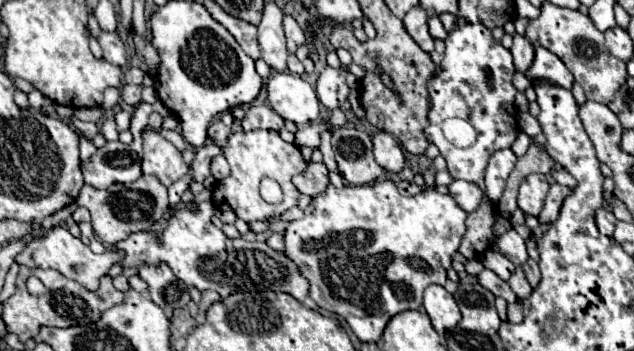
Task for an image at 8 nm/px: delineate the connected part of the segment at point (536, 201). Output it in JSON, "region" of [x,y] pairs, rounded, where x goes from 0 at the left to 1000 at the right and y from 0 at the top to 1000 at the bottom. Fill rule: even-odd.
{"region":[[[836,496],[820,524],[817,553],[817,593],[833,615],[849,615],[858,593],[858,570],[864,553],[868,524],[861,519],[858,496]]]}

